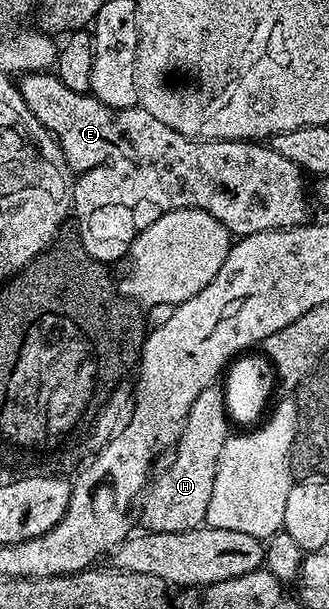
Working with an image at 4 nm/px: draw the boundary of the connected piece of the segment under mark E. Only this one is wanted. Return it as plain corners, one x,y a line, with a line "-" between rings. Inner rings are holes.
46,71
20,74
17,79
17,86
19,92
23,94
25,105
29,105
33,117
37,117
37,121
47,131
47,134
55,136
55,142
59,144
60,149
63,151
63,156
67,162
67,170
73,176
73,219
79,222
77,230
81,241
85,245
85,253
89,253
89,257
93,257
98,263
112,265
111,263
117,262
122,255
124,258
130,252
131,242
145,228
153,225
153,221
157,221
170,211
180,211
181,209
204,211
217,221
221,221
221,225
225,225
225,229
235,237
252,235
253,233
265,233
266,231
284,231
286,227
302,227
304,223
312,218
312,204
309,202
309,183
306,183
308,180
305,178
305,173
297,165
293,165
293,161
288,161
285,157
281,157
281,153
274,151
266,142
244,141
242,139
200,139
182,135
177,133
177,129
169,129
169,125
157,121
157,117
153,117
153,113
149,113
141,106
113,109
90,93
85,95
73,93
73,89
67,88
59,80
58,75

